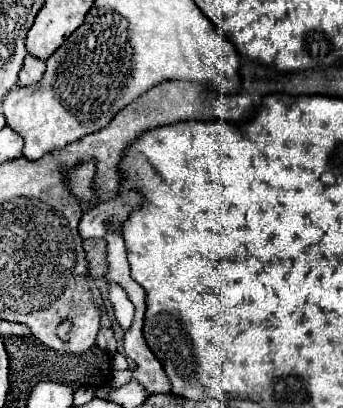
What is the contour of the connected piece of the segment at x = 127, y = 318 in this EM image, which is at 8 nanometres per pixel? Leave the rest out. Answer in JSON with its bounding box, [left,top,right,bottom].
[110,283,134,331]

